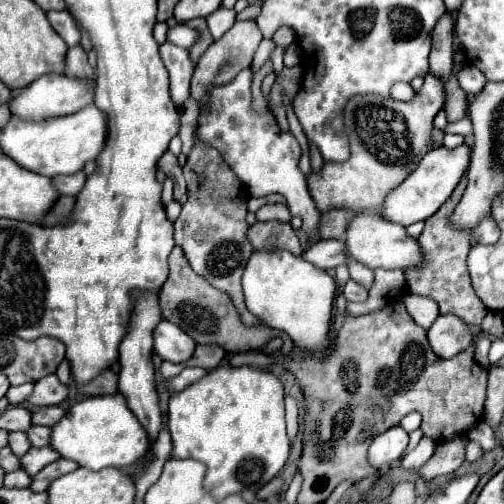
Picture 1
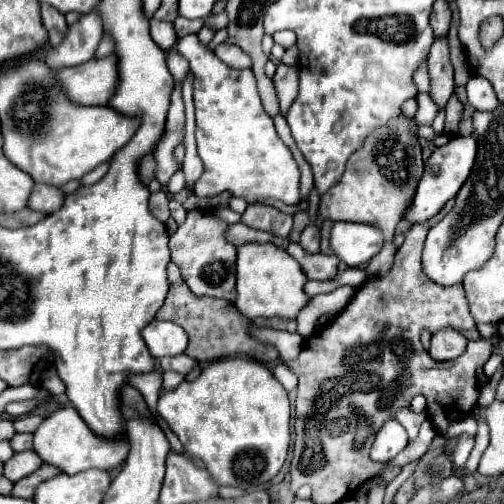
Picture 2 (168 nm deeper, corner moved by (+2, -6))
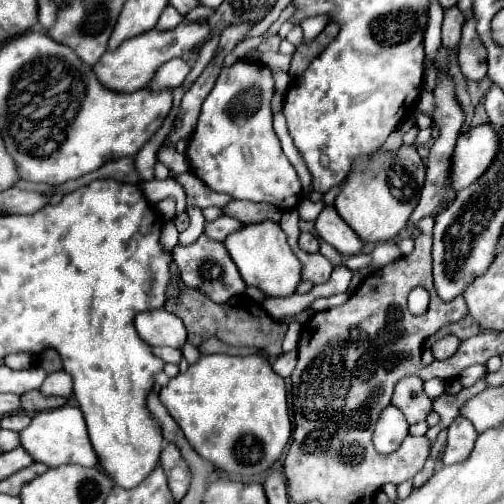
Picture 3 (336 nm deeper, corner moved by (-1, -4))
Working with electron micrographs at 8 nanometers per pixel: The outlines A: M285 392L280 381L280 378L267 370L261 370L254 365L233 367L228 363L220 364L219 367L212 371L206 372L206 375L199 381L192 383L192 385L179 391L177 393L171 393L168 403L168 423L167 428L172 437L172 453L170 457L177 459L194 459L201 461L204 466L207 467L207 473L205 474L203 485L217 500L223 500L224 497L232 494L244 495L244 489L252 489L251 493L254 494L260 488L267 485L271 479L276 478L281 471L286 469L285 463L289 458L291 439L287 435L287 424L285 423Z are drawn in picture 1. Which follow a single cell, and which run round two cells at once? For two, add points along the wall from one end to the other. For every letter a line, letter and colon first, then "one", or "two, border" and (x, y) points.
A: one

